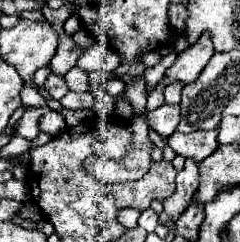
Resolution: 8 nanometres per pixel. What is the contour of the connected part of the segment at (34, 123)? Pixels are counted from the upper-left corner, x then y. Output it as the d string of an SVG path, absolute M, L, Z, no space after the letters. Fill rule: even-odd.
M30 106L30 110L26 110L24 116L18 120L18 124L16 124L16 134L22 136L22 138L26 138L26 140L36 138L36 134L38 134L38 118L40 118L42 114L46 114L48 110L50 110L48 106L44 106L44 108L34 108L34 106Z

